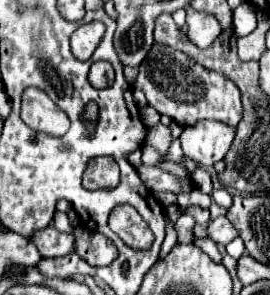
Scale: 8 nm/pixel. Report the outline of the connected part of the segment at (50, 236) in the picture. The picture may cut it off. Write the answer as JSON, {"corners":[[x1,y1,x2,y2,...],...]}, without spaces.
{"corners":[[44,227,38,229,30,235,30,241,38,247,42,257,62,257,74,251,72,235,70,233,60,233,54,227]]}

